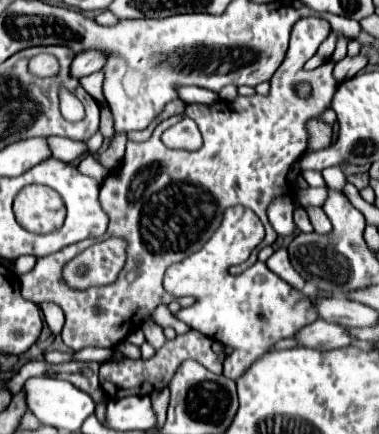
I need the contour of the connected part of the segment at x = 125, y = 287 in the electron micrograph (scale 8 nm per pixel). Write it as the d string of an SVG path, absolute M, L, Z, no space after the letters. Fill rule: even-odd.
M307 16L307 18L299 18L291 30L291 42L289 42L289 50L287 56L283 60L283 64L279 66L277 74L271 78L271 90L267 96L249 96L249 98L235 98L233 102L225 102L219 100L215 104L189 104L185 108L185 114L177 114L171 116L169 120L163 120L153 136L147 142L127 142L127 152L123 162L105 178L105 182L101 184L101 194L99 194L99 202L101 208L105 210L105 214L109 216L109 228L101 238L93 238L93 244L111 236L121 236L127 238L129 242L129 250L127 250L127 264L123 268L123 274L119 274L117 282L105 288L91 288L85 292L77 292L65 286L65 282L61 280L61 268L67 260L71 260L77 252L83 252L91 242L83 240L77 242L69 248L63 248L55 254L47 254L43 258L37 258L37 264L31 272L19 276L21 280L21 292L27 300L31 302L55 302L63 308L65 312L65 326L61 332L61 338L65 342L65 346L69 346L71 350L81 350L85 346L101 346L101 348L113 348L115 344L119 344L131 330L135 330L137 326L141 326L141 318L149 312L153 312L161 302L167 304L171 300L177 300L181 306L191 306L193 300L191 298L175 298L171 296L165 288L163 288L163 276L165 270L175 264L177 260L183 260L187 256L191 256L195 250L199 250L203 246L203 242L207 242L211 238L211 234L219 228L221 220L223 220L223 212L235 204L247 206L251 208L259 220L265 226L265 238L263 242L253 250L253 256L249 256L249 260L245 260L239 266L233 266L233 274L241 274L243 270L247 270L253 262L257 262L257 254L263 246L271 246L277 240L277 234L273 230L273 226L269 224L269 218L265 214L267 206L279 198L279 196L291 196L291 184L287 180L287 174L291 170L291 166L307 152L309 148L309 132L307 132L307 122L317 116L319 112L323 112L329 104L331 98L337 90L337 80L333 78L333 62L323 64L311 72L303 70L303 64L317 52L319 44L327 38L329 34L329 22L323 18L315 18L315 16ZM297 84L309 84L311 86L311 94L307 98L299 96L295 86ZM189 116L191 120L197 122L201 134L203 134L203 146L197 152L189 152L189 150L171 150L167 146L163 146L161 142L161 134L163 130L167 130L171 124L179 122L181 118Z

